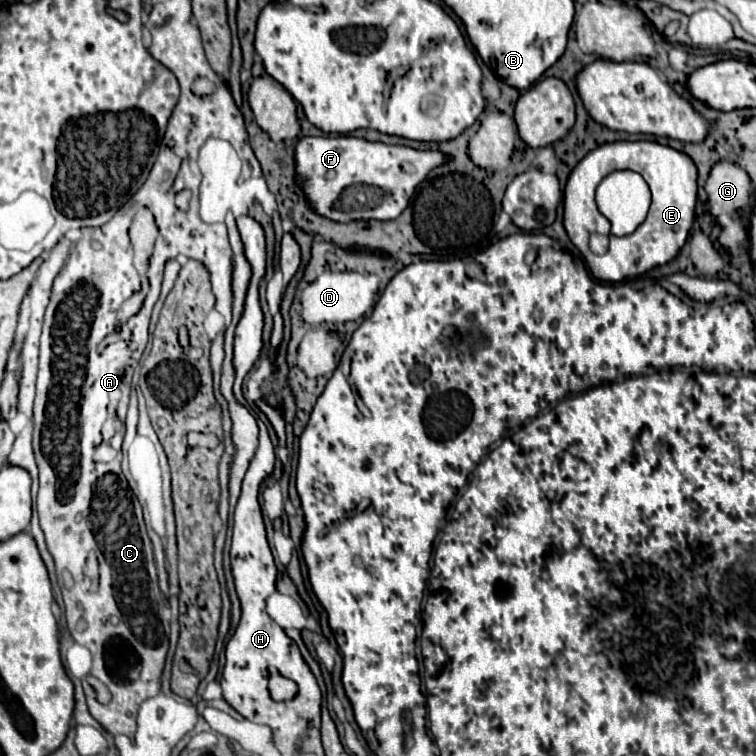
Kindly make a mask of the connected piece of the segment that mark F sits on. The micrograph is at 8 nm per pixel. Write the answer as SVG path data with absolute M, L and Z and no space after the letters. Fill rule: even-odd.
M319 136L319 138L301 138L295 146L295 160L297 160L297 182L305 190L311 208L329 220L351 222L351 220L393 220L397 218L409 204L411 196L425 182L427 174L441 164L447 164L451 156L439 150L417 150L411 146L399 144L385 144L385 142L371 142L365 138L355 136Z

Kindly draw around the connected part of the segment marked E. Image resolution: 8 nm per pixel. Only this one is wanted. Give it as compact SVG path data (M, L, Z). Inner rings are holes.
M619 140L597 146L573 168L563 192L563 206L565 206L563 224L571 242L583 254L591 274L601 282L621 282L625 278L639 276L655 266L667 264L677 256L693 226L695 202L697 202L697 168L687 154L673 150L671 146L663 146L659 142ZM617 168L639 172L653 192L653 202L643 226L639 226L629 236L609 236L609 250L603 256L597 256L589 250L589 234L593 232L607 234L607 220L599 212L593 192L599 180Z

